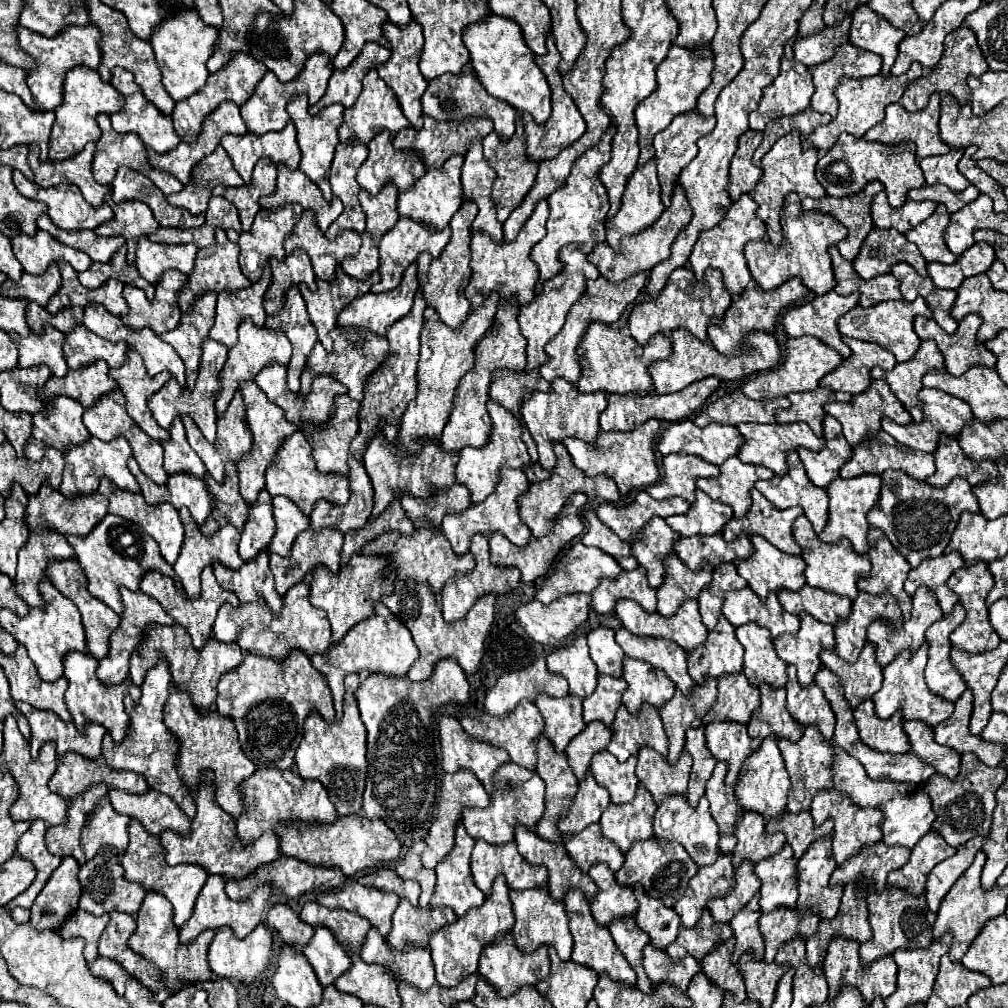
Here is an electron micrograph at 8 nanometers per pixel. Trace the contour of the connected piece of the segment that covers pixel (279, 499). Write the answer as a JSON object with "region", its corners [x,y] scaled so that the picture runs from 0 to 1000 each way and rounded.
{"region":[[[273,492],[271,500],[271,514],[273,514],[273,532],[267,538],[267,548],[287,552],[287,546],[297,528],[307,522],[307,514],[283,492]]]}

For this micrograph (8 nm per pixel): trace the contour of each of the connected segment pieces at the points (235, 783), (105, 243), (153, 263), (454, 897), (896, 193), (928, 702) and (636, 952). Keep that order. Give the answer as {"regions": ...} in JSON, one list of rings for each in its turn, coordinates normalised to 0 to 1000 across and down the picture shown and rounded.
{"regions":[[[[170,679],[168,694],[164,698],[164,718],[172,726],[172,730],[180,736],[180,744],[176,750],[176,764],[182,776],[189,784],[193,784],[197,780],[197,772],[203,766],[203,762],[209,762],[213,766],[211,778],[213,778],[215,798],[221,804],[225,804],[231,812],[235,812],[241,802],[237,778],[253,766],[253,758],[241,748],[231,714],[227,710],[217,708],[215,704],[207,704],[199,708],[191,700],[191,694],[188,692],[188,688],[184,685],[178,685],[174,679]]],[[[41,212],[37,224],[53,232],[59,240],[84,250],[92,260],[108,260],[108,256],[124,242],[124,236],[120,234],[96,234],[92,228],[59,228],[59,224],[53,224],[49,212]]],[[[140,234],[136,238],[136,268],[138,272],[150,280],[156,282],[160,272],[168,266],[174,266],[182,272],[188,272],[191,268],[191,256],[195,252],[195,244],[191,242],[176,242],[176,244],[164,244],[150,240],[146,234]]],[[[455,815],[451,821],[451,839],[447,841],[447,845],[438,851],[438,855],[434,855],[432,865],[434,865],[434,877],[432,877],[432,885],[428,891],[428,899],[436,901],[436,899],[445,899],[449,901],[449,905],[453,909],[461,907],[463,903],[467,903],[469,899],[477,899],[481,887],[471,879],[467,863],[465,863],[465,853],[467,853],[467,843],[469,843],[471,833],[463,827],[461,819]]],[[[834,133],[830,139],[830,145],[826,145],[822,151],[818,151],[811,161],[811,179],[818,187],[822,194],[838,196],[842,192],[850,192],[850,188],[856,188],[856,185],[864,179],[872,179],[878,185],[880,196],[884,204],[894,204],[900,198],[900,190],[904,187],[912,187],[918,183],[916,169],[910,163],[908,147],[904,141],[894,141],[886,145],[878,145],[872,141],[860,141],[856,137],[848,137],[844,133]]],[[[918,637],[908,647],[900,643],[900,645],[892,647],[884,659],[880,659],[876,663],[876,681],[870,688],[866,688],[866,696],[868,696],[868,704],[870,704],[872,712],[882,712],[894,702],[898,714],[916,714],[920,720],[926,722],[945,708],[945,696],[926,688],[922,685],[922,681],[918,679],[916,665],[920,659],[920,645],[922,645],[922,637]]],[[[618,909],[612,911],[604,917],[604,925],[612,937],[612,940],[618,944],[618,948],[622,950],[622,954],[628,958],[628,962],[632,964],[632,980],[636,984],[644,984],[646,982],[646,972],[640,966],[638,960],[638,940],[644,935],[644,927],[638,925],[632,917],[628,909]]]]}

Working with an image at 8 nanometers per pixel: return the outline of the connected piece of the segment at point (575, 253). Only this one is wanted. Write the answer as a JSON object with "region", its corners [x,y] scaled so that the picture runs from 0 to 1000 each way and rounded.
{"region":[[[563,242],[557,246],[557,260],[559,260],[557,270],[551,272],[547,278],[543,278],[539,282],[539,288],[533,290],[525,302],[515,306],[515,323],[519,333],[523,335],[523,365],[525,367],[535,365],[543,357],[541,343],[547,335],[553,333],[553,329],[561,321],[561,312],[564,310],[564,304],[572,300],[572,296],[578,292],[582,276],[594,274],[594,268],[582,258],[582,252],[572,242]]]}

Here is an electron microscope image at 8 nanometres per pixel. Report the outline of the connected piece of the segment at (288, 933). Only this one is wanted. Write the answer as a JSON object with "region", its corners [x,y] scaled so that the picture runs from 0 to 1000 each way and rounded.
{"region":[[[271,897],[267,901],[265,919],[271,921],[281,935],[291,935],[295,942],[299,942],[311,927],[311,919],[301,915],[285,897]]]}

